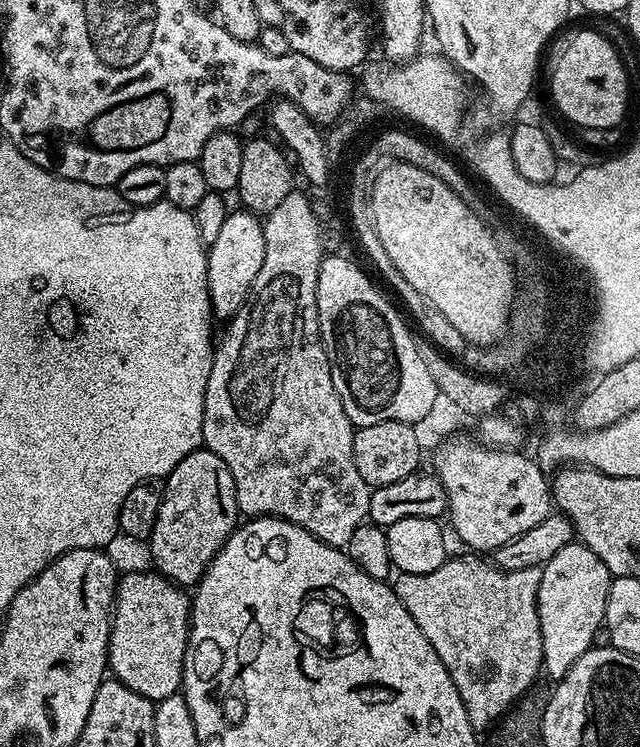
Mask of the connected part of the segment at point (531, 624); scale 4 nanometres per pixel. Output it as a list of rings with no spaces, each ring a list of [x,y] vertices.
[[[472,554],[464,555],[468,556],[445,560],[442,566],[438,566],[438,570],[430,570],[430,574],[401,572],[395,577],[394,587],[402,606],[410,610],[410,618],[418,622],[418,630],[426,634],[426,642],[434,646],[434,654],[442,658],[442,666],[446,666],[462,698],[462,706],[466,706],[472,727],[488,730],[526,689],[537,683],[536,675],[541,675],[544,667],[542,630],[536,605],[542,568],[503,572],[487,559]]]

